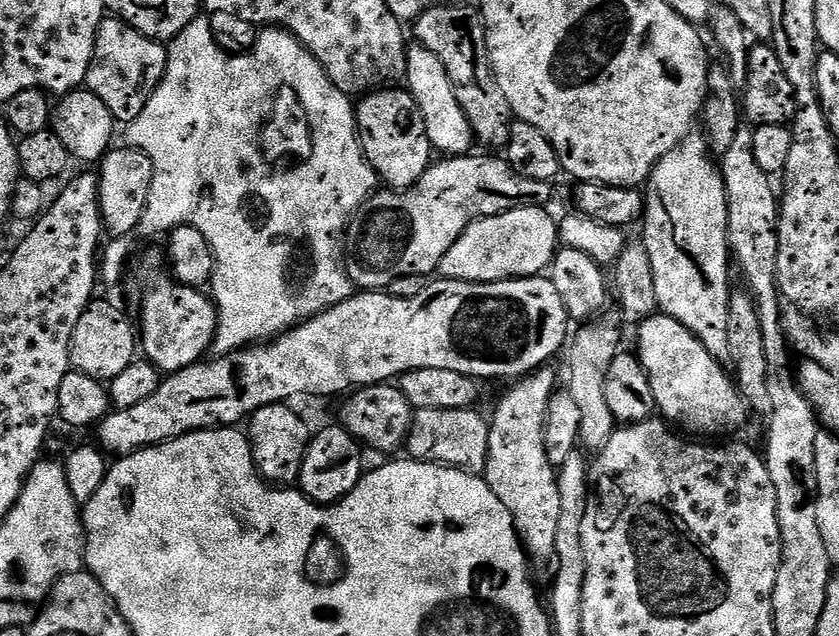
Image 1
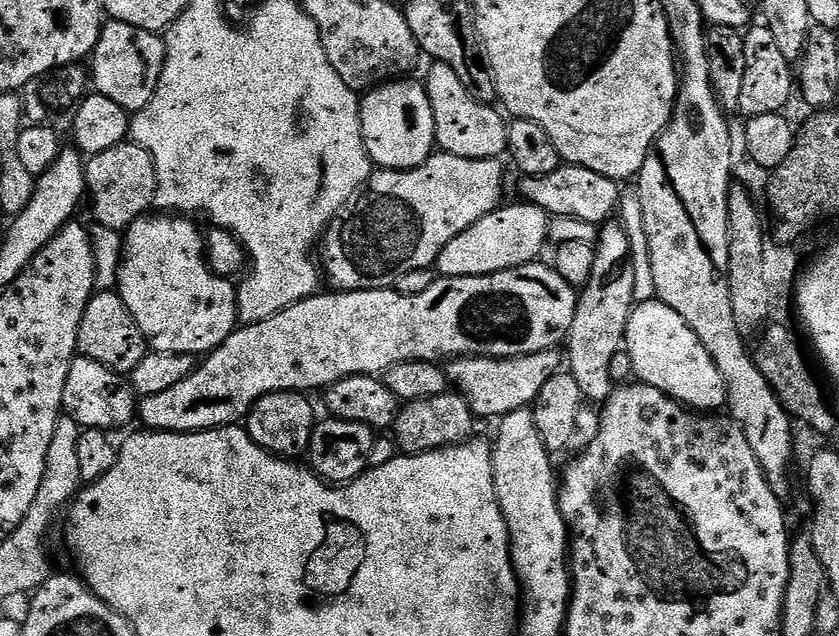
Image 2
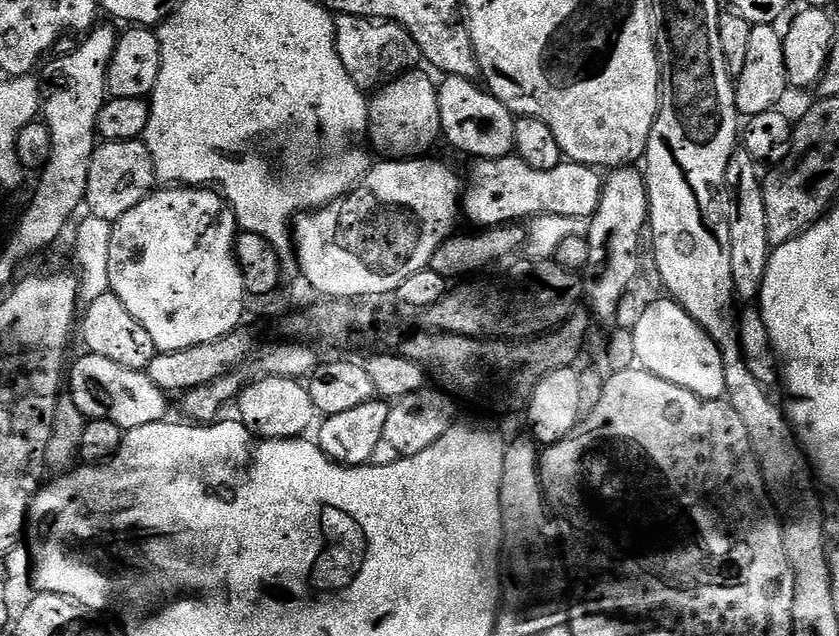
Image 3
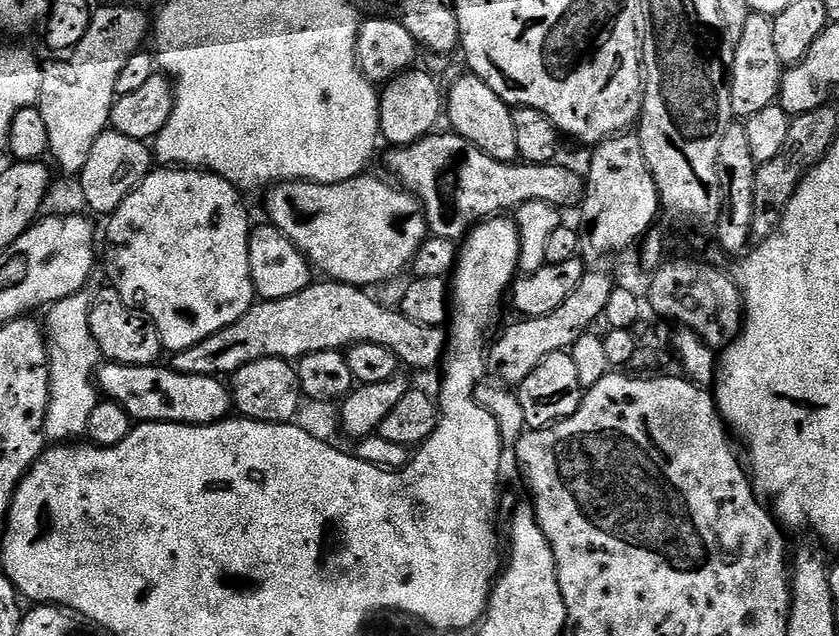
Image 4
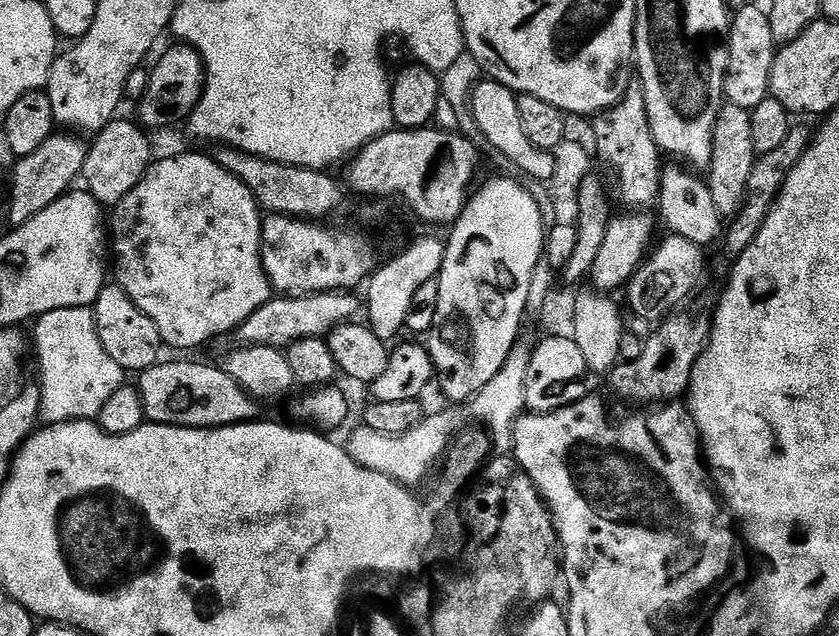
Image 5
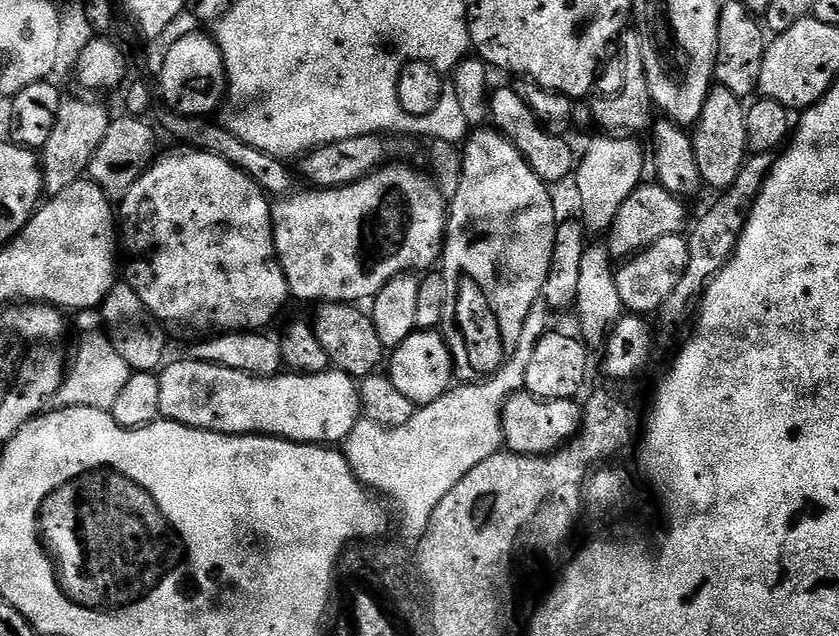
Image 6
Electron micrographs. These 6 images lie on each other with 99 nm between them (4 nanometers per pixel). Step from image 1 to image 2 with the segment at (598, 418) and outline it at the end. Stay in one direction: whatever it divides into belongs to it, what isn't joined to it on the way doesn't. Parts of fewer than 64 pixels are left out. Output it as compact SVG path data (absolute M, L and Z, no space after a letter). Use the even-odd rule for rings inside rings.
M609 222L599 229L594 245L596 258L585 288L577 297L574 322L571 324L566 349L568 371L578 382L585 399L592 404L602 404L612 393L614 384L610 362L623 347L625 330L634 301L634 266L630 260L630 238L619 223Z

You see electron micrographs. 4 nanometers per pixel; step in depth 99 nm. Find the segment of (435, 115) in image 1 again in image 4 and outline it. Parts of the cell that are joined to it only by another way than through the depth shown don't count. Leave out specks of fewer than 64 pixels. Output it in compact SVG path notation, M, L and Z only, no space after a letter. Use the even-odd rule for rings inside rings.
M465 74L453 82L452 89L446 92L446 120L452 123L449 124L451 131L490 154L490 158L498 158L503 164L510 164L519 157L512 108L502 98L498 98L498 94L494 94L494 90L490 90L482 78Z

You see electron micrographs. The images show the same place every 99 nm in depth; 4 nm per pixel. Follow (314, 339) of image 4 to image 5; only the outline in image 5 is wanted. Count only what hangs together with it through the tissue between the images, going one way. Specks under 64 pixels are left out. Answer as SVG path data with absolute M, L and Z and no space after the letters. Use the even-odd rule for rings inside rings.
M351 291L316 292L313 296L282 296L266 301L246 322L242 322L235 330L234 339L237 345L270 346L287 350L294 342L302 338L324 338L332 329L340 324L355 321L356 300Z

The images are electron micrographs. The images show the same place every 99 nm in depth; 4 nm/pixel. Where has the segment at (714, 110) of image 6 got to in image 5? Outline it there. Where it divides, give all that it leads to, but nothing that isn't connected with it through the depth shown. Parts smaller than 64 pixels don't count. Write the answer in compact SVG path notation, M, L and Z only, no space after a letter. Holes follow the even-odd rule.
M726 102L721 106L714 122L712 157L706 169L706 183L710 198L714 198L714 210L718 210L722 218L731 218L739 210L740 203L744 200L746 182L750 180L750 170L757 158L754 140L751 138L751 117L749 109Z

